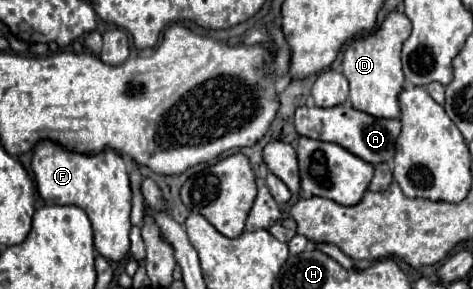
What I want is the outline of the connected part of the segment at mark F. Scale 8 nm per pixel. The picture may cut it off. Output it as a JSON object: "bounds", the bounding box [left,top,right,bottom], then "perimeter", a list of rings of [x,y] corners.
{"bounds":[32,141,130,261],"perimeter":[[[40,141],[34,149],[32,171],[38,193],[44,201],[56,205],[76,205],[86,211],[94,229],[94,247],[108,261],[120,261],[130,249],[130,181],[124,159],[114,151],[98,155],[80,155],[66,151],[58,143]]]}

